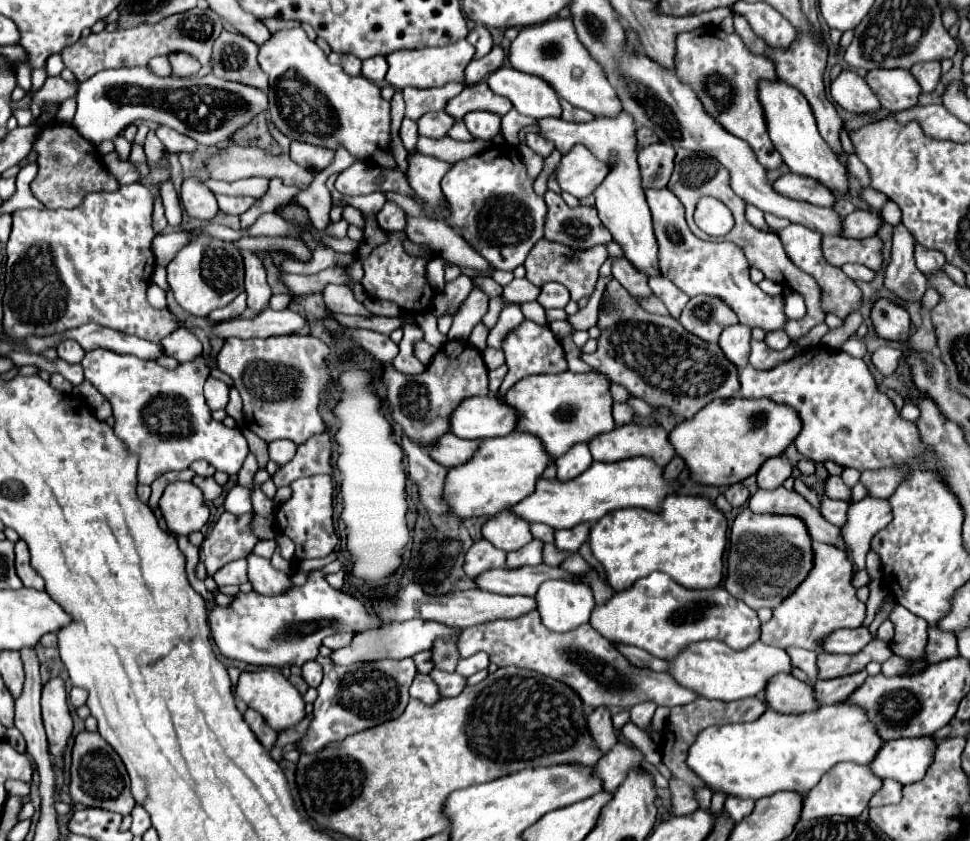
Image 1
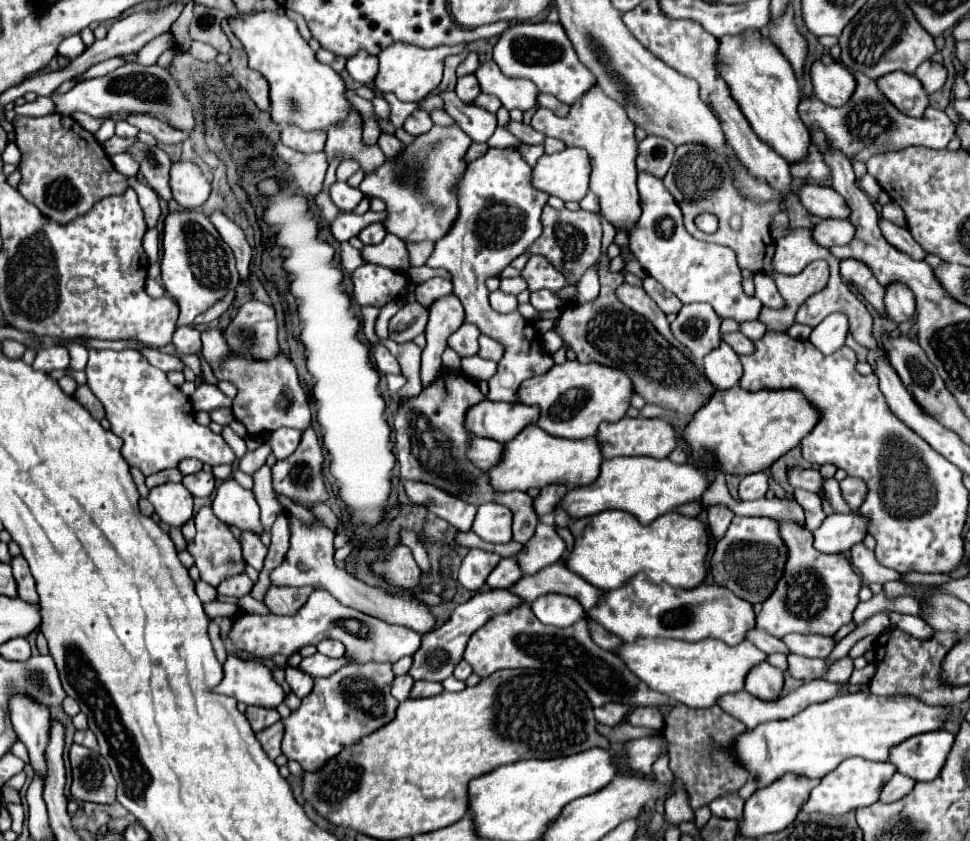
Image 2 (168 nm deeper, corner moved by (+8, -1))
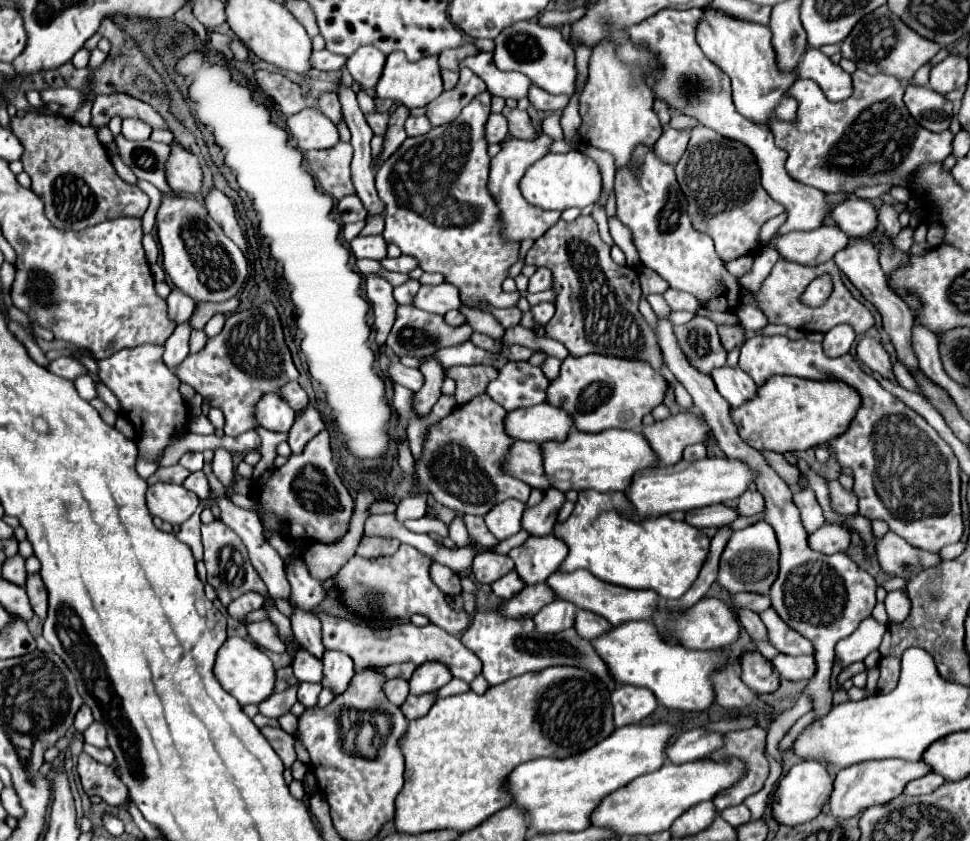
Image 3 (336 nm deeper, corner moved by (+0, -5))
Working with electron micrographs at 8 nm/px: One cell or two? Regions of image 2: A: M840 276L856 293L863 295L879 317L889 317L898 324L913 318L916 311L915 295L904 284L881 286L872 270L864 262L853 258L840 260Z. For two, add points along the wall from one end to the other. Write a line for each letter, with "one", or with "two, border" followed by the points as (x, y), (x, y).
A: two, border (886, 287), (883, 303), (888, 316)

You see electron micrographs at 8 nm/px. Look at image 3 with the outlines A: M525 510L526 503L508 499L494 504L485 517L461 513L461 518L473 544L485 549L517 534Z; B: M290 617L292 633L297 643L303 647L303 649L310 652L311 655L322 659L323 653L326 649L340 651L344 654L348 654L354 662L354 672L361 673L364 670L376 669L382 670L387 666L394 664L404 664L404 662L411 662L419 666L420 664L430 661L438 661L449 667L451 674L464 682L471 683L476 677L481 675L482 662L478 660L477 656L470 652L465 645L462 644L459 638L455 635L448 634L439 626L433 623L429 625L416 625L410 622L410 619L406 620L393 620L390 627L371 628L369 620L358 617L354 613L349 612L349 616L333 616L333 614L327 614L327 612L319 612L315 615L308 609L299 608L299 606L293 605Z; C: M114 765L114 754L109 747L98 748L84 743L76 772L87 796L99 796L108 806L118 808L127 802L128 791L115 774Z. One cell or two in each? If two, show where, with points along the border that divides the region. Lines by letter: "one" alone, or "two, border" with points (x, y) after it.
A: two, border (484, 517), (483, 520), (486, 528), (500, 540)
B: two, border (315, 615), (318, 617), (321, 625), (321, 643), (326, 648)
C: two, border (82, 752), (90, 754), (98, 761), (113, 765)

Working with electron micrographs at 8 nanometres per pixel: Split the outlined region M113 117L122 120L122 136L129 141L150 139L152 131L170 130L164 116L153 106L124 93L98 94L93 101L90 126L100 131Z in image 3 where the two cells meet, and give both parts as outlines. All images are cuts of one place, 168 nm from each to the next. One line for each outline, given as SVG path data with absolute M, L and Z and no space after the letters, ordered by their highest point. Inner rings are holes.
M124 93L96 95L92 104L90 126L100 131L101 128L108 127L113 117L119 117L121 120L128 118L142 120L151 126L152 131L170 130L164 116L161 116L149 103L137 97Z
M133 118L122 120L122 136L129 141L150 139L152 128L146 122Z

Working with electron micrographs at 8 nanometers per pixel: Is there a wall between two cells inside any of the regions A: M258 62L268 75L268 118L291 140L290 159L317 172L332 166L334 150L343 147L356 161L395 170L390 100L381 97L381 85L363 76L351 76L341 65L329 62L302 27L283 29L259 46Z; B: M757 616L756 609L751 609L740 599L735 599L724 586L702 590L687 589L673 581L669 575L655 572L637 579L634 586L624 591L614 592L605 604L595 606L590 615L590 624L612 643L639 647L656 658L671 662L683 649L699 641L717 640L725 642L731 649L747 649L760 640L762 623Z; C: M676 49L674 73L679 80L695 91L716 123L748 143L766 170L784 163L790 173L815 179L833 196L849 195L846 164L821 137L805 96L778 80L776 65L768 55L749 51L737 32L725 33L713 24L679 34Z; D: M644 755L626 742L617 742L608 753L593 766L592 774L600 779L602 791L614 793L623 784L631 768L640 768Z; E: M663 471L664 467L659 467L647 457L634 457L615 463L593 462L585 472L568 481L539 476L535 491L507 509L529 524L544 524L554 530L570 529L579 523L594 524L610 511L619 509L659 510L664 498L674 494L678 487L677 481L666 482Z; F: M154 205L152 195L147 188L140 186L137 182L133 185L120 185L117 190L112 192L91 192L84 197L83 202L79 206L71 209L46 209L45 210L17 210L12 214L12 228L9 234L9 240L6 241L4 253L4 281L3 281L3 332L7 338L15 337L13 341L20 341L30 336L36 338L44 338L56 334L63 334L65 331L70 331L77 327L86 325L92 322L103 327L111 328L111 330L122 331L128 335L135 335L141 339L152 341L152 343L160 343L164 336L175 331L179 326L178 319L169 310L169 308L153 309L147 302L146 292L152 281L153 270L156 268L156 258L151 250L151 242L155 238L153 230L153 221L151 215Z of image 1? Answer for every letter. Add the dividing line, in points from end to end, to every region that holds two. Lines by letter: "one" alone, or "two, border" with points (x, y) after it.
A: two, border (291, 141), (306, 142), (310, 145), (323, 146), (333, 150)
B: one
C: two, border (777, 80), (761, 81), (758, 84), (758, 98), (765, 116), (768, 136), (782, 162)
D: one
E: one
F: one

